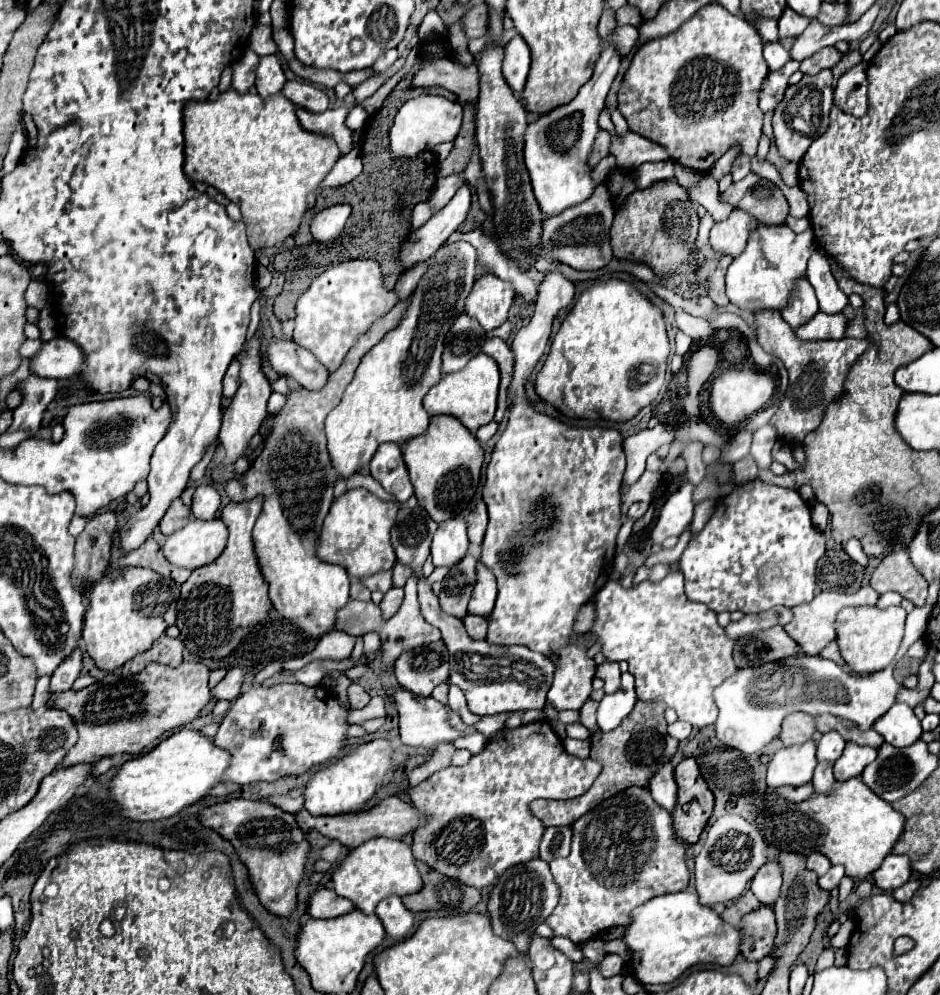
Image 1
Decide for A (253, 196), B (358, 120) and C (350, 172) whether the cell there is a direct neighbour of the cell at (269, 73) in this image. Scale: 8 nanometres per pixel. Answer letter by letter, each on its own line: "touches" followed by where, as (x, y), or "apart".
A: touches (268, 96)
B: apart
C: apart

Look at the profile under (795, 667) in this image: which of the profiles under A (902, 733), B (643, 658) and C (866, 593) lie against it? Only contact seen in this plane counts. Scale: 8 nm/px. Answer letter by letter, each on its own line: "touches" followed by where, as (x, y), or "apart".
A: touches (883, 714)
B: touches (714, 698)
C: touches (809, 654)

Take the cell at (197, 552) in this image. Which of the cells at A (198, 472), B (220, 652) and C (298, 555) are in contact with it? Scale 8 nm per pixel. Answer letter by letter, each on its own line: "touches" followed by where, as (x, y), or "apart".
A: apart
B: touches (223, 549)
C: apart

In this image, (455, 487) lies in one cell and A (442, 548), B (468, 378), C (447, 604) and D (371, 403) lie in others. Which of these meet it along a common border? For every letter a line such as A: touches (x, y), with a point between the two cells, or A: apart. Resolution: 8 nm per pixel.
A: touches (449, 518)
B: touches (457, 420)
C: apart
D: touches (418, 434)

